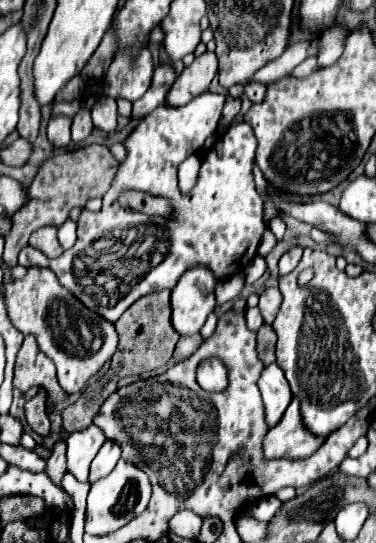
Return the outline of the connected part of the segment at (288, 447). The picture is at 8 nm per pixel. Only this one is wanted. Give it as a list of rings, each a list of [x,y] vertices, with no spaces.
[[[294,397],[280,423],[268,431],[264,439],[264,457],[266,459],[282,459],[282,457],[304,459],[304,457],[310,457],[322,443],[324,443],[324,437],[316,437],[304,427],[302,415],[300,415],[300,401],[298,397]]]

